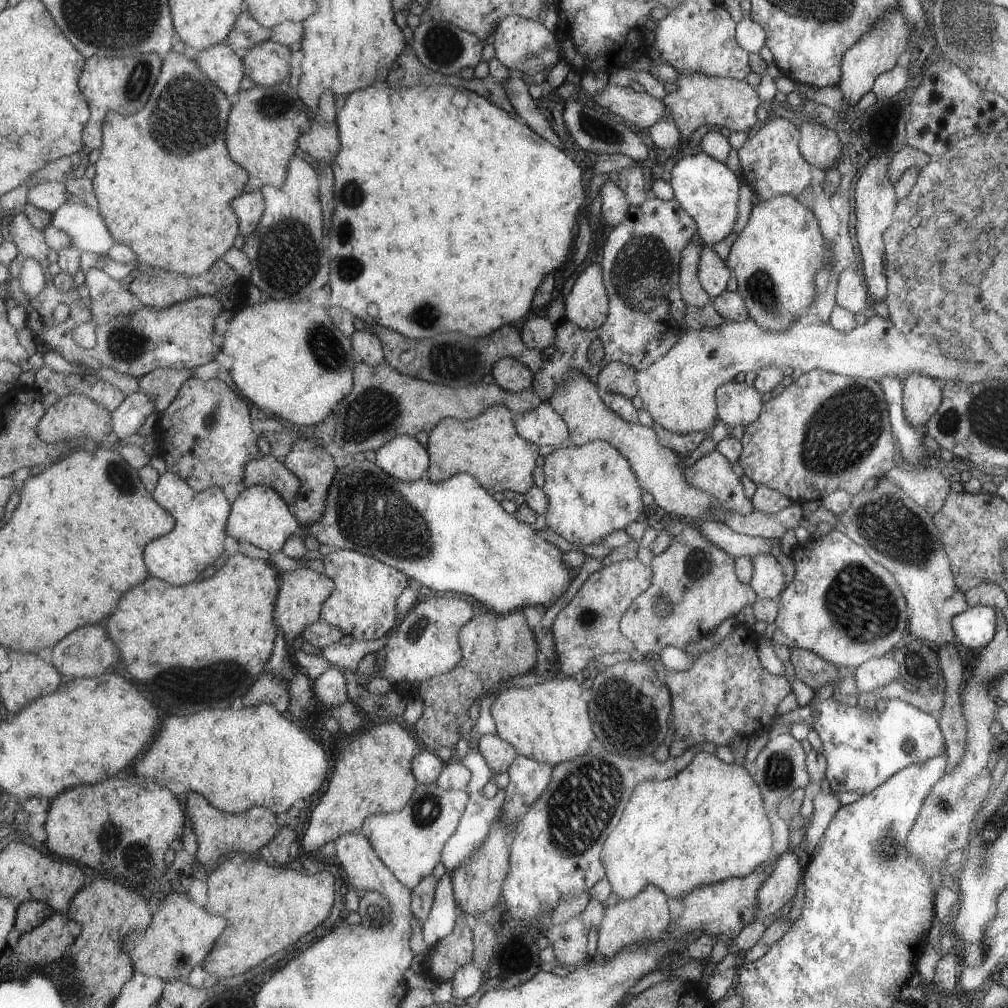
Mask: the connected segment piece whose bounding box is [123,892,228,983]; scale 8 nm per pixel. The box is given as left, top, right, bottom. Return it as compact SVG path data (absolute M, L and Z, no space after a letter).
M171 893L160 906L143 932L135 929L124 937L123 947L133 959L135 972L158 976L167 983L187 978L195 966L203 964L228 927L228 920L221 915L212 915L206 907L201 908L187 893Z

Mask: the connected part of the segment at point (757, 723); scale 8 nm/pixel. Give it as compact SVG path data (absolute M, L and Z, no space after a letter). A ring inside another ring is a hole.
M742 624L736 627L720 643L717 643L709 651L700 652L693 664L684 671L672 671L665 669L665 684L672 696L672 721L673 735L668 747L668 756L678 757L686 748L693 744L701 744L705 741L714 745L729 745L735 734L749 737L759 730L769 730L774 720L776 704L789 693L794 693L796 683L789 682L785 676L777 676L768 673L757 656L757 632L753 628Z

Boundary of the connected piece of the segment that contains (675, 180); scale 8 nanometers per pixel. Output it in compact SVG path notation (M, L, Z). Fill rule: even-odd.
M701 150L689 155L675 157L669 167L671 188L674 199L689 213L697 223L697 234L706 245L712 246L725 238L737 218L737 192L739 182L725 163L719 162Z

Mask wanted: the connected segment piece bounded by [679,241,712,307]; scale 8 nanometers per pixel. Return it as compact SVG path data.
M694 241L685 246L680 256L679 289L683 302L692 307L704 307L712 302L697 280L697 260L700 260L699 246Z

